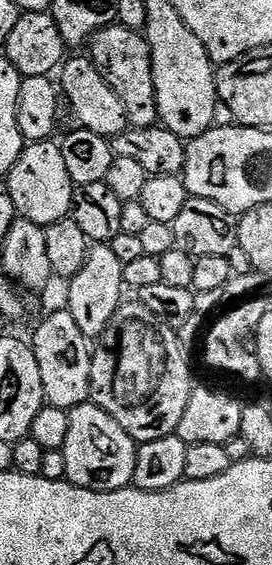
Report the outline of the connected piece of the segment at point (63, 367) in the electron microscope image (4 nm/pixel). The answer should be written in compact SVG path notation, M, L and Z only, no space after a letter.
M67 310L52 312L30 336L32 353L38 358L38 370L42 374L42 390L45 401L54 407L71 410L80 404L89 403L90 366L92 365L93 345L82 334L81 327L74 322L73 315Z

